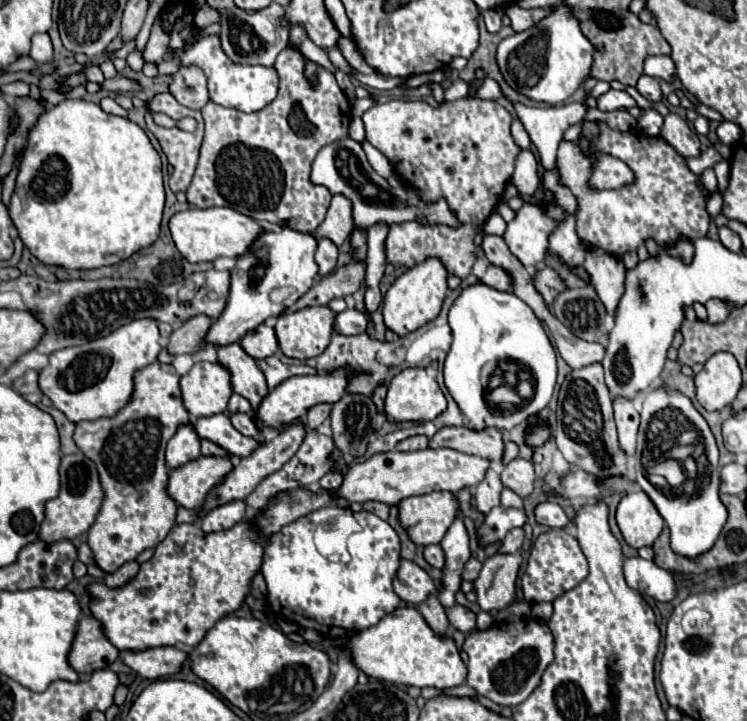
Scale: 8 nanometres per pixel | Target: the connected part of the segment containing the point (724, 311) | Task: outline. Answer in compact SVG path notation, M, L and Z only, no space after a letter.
M710 299L706 303L706 309L708 309L708 321L710 323L720 323L728 317L728 305L722 299Z

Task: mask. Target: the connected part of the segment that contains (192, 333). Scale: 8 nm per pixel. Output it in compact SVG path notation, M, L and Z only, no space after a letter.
M196 315L192 319L188 319L182 327L178 327L170 335L166 349L172 355L194 353L194 351L204 349L204 335L210 329L210 325L212 325L212 319L208 315Z

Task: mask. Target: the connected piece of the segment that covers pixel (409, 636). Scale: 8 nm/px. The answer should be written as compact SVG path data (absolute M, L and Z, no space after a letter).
M398 607L376 625L348 637L340 649L348 649L352 663L372 679L394 685L448 689L464 683L466 665L450 637L436 637L416 607Z

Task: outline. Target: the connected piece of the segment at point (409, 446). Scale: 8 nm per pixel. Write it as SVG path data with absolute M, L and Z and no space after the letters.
M426 435L408 437L408 439L404 439L396 445L398 451L418 451L418 449L426 449L426 447L428 447L428 437Z

